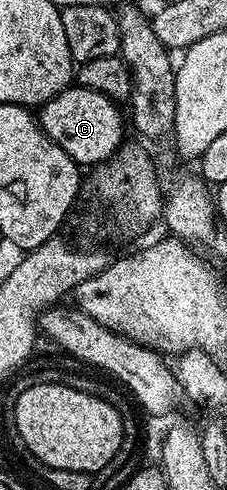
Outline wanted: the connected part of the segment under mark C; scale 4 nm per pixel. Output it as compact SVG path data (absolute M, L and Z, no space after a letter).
M71 86L60 94L56 94L56 98L52 98L46 104L41 105L37 109L36 119L38 125L44 130L44 134L48 134L48 138L52 138L52 142L56 142L56 146L65 150L77 164L80 166L86 166L86 164L97 166L106 163L119 148L123 147L122 116L124 120L124 112L123 109L121 112L118 108L121 107L109 96L81 86Z

